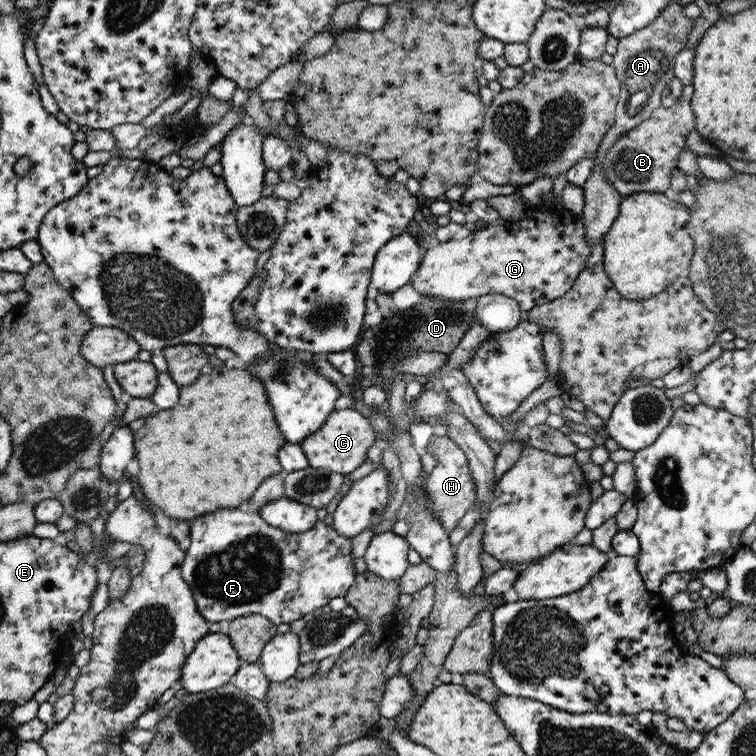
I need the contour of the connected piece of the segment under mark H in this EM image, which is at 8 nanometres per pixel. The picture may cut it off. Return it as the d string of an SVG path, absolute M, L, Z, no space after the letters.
M432 435L426 444L426 450L438 458L432 473L427 476L425 490L431 504L432 513L440 519L442 527L450 533L460 523L462 517L469 512L477 502L477 489L473 480L465 452L450 438Z

